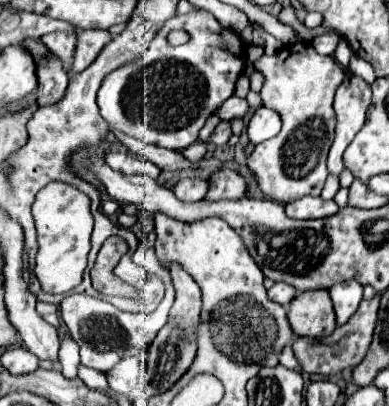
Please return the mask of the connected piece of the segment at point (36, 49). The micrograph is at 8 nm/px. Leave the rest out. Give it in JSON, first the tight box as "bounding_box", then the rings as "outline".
{"bounding_box":[24,40,68,106],"outline":[[[28,40],[24,46],[30,50],[32,58],[36,60],[36,76],[38,76],[38,106],[50,106],[64,98],[68,88],[68,74],[62,70],[62,64],[40,40]]]}

